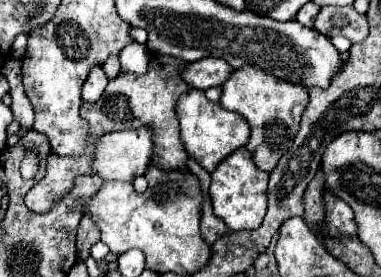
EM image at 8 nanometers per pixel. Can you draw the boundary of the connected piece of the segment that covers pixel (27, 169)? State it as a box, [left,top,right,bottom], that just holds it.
[21,150,39,180]

